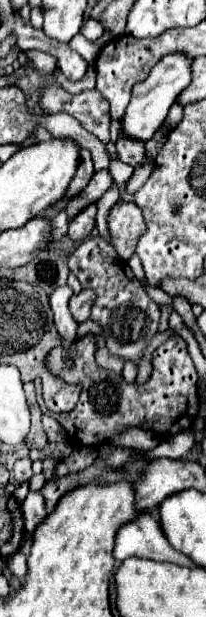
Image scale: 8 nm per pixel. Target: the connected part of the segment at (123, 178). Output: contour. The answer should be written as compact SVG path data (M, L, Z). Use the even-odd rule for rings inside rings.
M113 142L107 144L107 150L109 150L109 154L113 156L113 162L109 164L109 170L111 170L111 174L113 174L113 180L115 180L117 188L119 188L119 200L131 202L133 196L127 194L127 180L129 180L131 174L133 174L133 166L123 166L123 162L119 162L117 152L115 152L115 144L113 144Z

